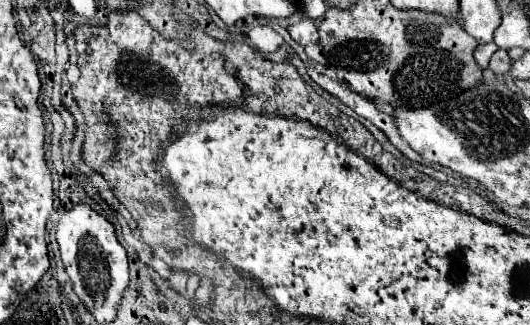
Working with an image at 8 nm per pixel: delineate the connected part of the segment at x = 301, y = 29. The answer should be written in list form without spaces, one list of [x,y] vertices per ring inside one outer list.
[[[308,18],[300,20],[300,22],[292,24],[292,26],[288,26],[288,32],[290,32],[292,40],[296,40],[302,46],[306,46],[308,42],[318,42],[318,30],[316,30],[314,22],[308,20]]]

